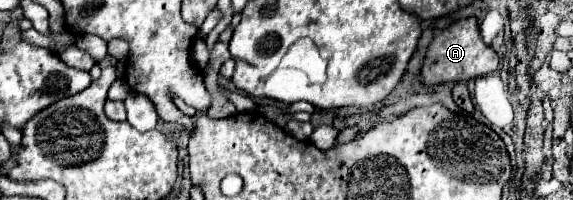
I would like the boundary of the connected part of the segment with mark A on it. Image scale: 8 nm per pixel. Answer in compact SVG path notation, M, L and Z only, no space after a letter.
M476 18L458 20L432 40L422 68L422 78L428 78L428 80L422 80L422 82L426 86L436 86L446 82L462 82L478 76L486 76L498 68L498 60L500 60L498 54L488 44L484 44Z

